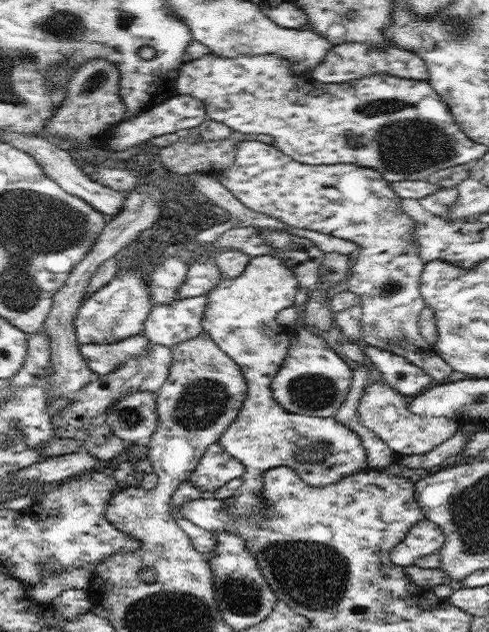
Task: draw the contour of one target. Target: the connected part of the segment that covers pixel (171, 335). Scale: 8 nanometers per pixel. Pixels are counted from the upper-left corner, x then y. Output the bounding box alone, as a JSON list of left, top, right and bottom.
[143,295,208,348]

